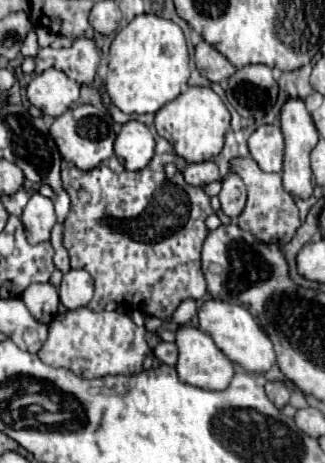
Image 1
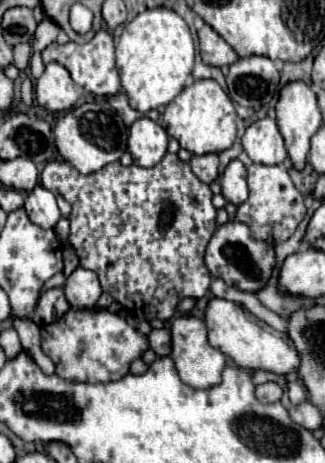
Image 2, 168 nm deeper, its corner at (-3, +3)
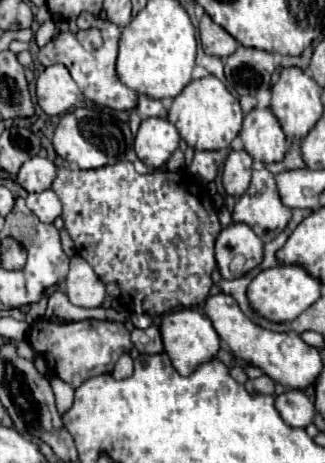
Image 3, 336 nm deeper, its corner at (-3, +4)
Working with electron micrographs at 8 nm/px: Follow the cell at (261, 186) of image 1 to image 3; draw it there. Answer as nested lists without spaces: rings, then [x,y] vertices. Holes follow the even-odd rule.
[[[254,170],[248,190],[234,206],[232,222],[248,224],[262,242],[270,242],[286,228],[290,216],[290,208],[278,196],[272,172]]]

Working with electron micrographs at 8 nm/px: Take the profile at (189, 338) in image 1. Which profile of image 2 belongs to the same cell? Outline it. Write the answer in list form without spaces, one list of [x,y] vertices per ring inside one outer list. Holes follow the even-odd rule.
[[[182,315],[176,317],[172,323],[172,361],[176,365],[176,371],[180,375],[180,379],[196,389],[208,389],[214,387],[222,381],[222,371],[226,367],[226,355],[220,349],[214,349],[208,343],[208,333],[206,333],[206,325],[202,319],[192,317],[192,315]]]

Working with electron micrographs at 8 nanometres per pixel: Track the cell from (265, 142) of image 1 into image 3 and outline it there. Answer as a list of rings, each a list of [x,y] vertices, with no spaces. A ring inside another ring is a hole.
[[[252,108],[244,116],[240,138],[246,152],[264,164],[280,162],[288,150],[286,134],[270,108]]]

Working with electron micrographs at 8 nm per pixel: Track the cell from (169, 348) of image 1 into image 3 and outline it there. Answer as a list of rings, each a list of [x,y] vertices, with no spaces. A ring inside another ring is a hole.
[[[148,326],[146,330],[132,330],[132,344],[138,348],[140,354],[158,354],[164,350],[162,346],[162,336],[158,326]]]

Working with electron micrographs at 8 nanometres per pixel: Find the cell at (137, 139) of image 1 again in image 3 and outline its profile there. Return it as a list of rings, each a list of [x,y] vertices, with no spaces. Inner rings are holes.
[[[148,118],[134,140],[138,158],[150,168],[162,168],[180,144],[180,134],[168,118]]]

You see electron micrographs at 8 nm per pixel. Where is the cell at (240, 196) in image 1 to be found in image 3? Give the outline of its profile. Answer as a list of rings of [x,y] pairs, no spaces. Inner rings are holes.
[[[232,150],[222,172],[222,184],[226,192],[234,198],[240,198],[248,190],[250,178],[252,178],[252,156],[246,150],[240,152]]]

